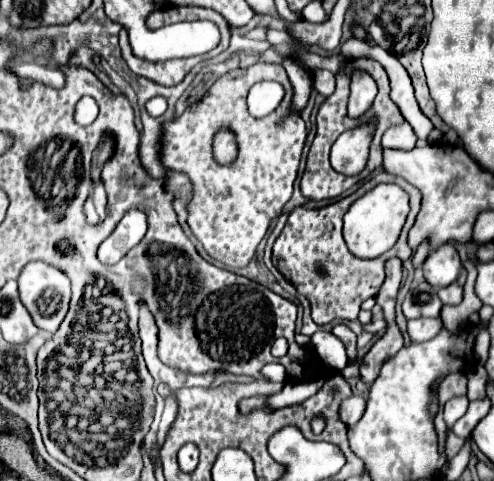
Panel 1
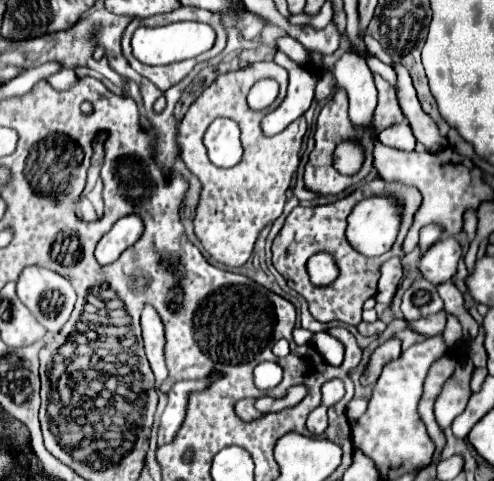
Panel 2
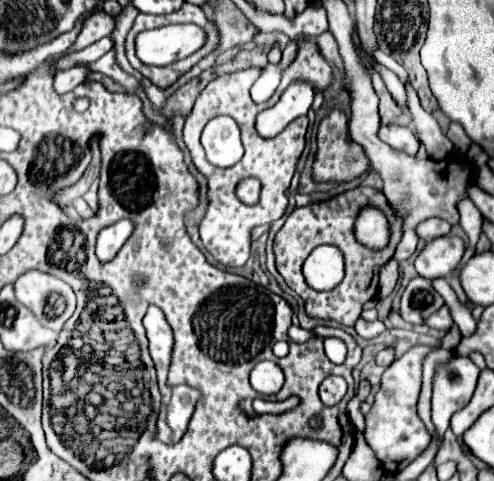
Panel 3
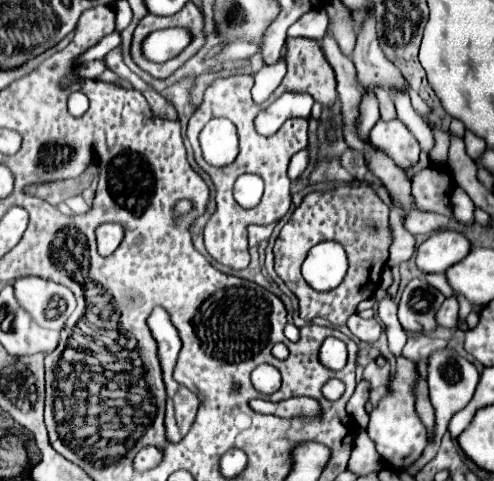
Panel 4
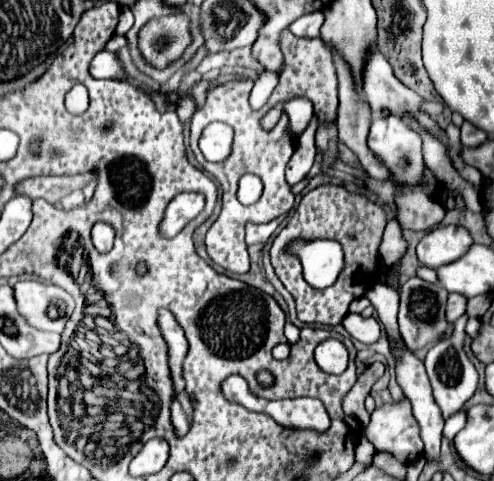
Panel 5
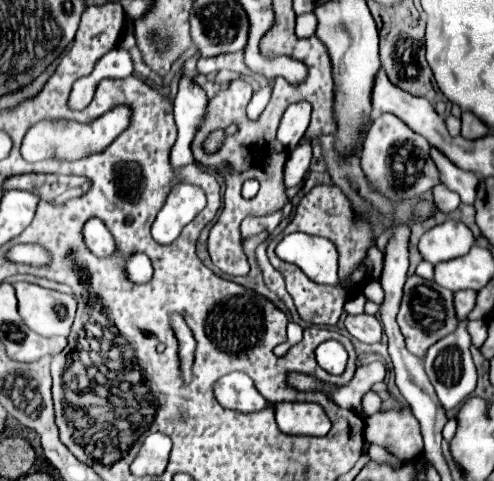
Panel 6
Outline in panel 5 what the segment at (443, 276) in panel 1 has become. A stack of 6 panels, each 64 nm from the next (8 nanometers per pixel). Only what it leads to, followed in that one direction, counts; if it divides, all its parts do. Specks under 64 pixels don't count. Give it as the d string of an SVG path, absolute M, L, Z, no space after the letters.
M438 226L420 240L416 248L418 262L422 266L438 270L440 266L446 266L464 256L470 246L472 246L472 236L468 234L466 228Z

